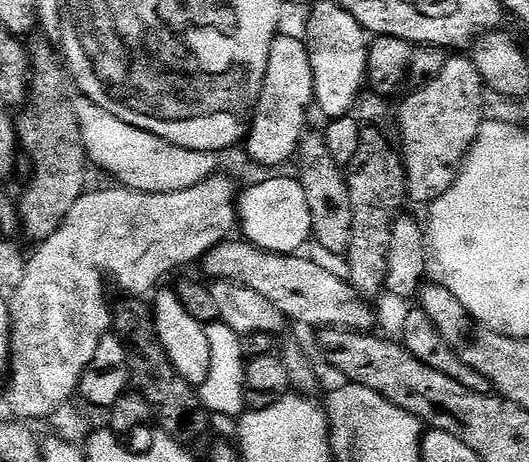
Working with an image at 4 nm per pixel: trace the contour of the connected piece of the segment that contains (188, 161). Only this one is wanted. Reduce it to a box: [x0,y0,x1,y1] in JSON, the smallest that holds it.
[72,97,219,194]

